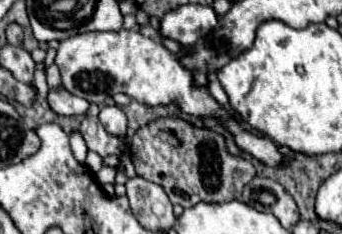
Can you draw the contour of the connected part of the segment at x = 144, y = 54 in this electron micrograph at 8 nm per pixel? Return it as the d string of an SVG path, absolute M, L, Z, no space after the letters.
M138 29L74 35L60 43L56 65L60 69L60 75L64 73L64 87L72 95L84 97L90 103L102 103L108 95L114 93L128 93L132 99L152 107L174 101L184 113L190 113L194 117L218 117L234 133L236 145L242 151L260 159L262 163L280 167L284 161L284 155L278 153L276 145L270 139L262 139L240 127L234 119L226 115L226 111L216 103L210 93L200 93L200 89L192 89L192 77L188 77L186 69L180 69L180 65L176 65L176 57L172 57L162 41L142 35Z

